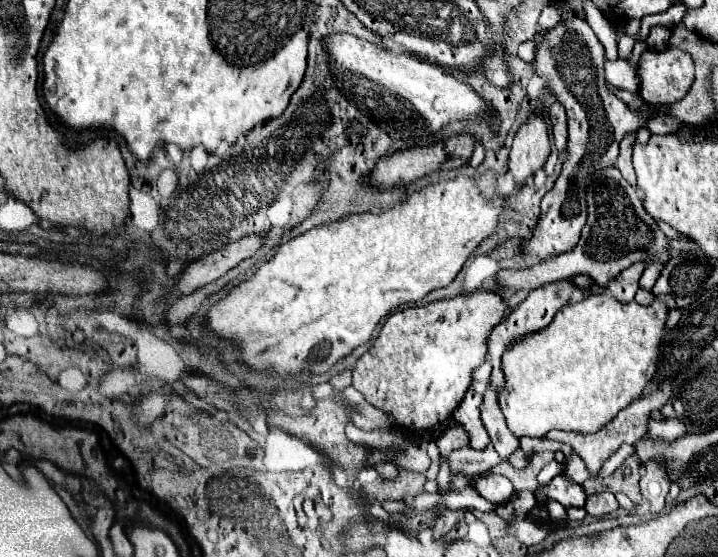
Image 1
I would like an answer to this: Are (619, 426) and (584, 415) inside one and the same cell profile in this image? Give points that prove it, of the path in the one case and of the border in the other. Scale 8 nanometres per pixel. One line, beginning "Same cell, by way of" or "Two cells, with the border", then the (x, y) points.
Two cells, with the border (561, 430), (592, 434), (599, 431), (600, 427), (604, 426), (604, 423), (610, 422), (619, 413), (619, 410), (633, 402)

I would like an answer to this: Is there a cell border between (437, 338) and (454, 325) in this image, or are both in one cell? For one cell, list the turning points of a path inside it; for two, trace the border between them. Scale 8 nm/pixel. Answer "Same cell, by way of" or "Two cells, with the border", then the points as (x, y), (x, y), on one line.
Same cell, by way of (448, 332)

